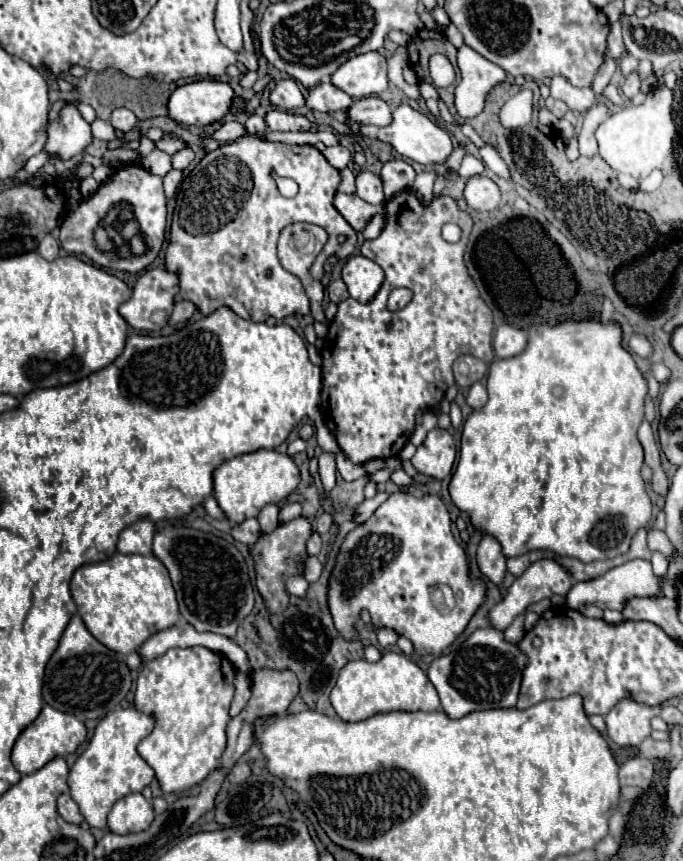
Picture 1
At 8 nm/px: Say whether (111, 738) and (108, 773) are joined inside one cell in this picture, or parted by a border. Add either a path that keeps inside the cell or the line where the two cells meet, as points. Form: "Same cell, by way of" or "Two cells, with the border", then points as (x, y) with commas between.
Same cell, by way of (117, 771)

